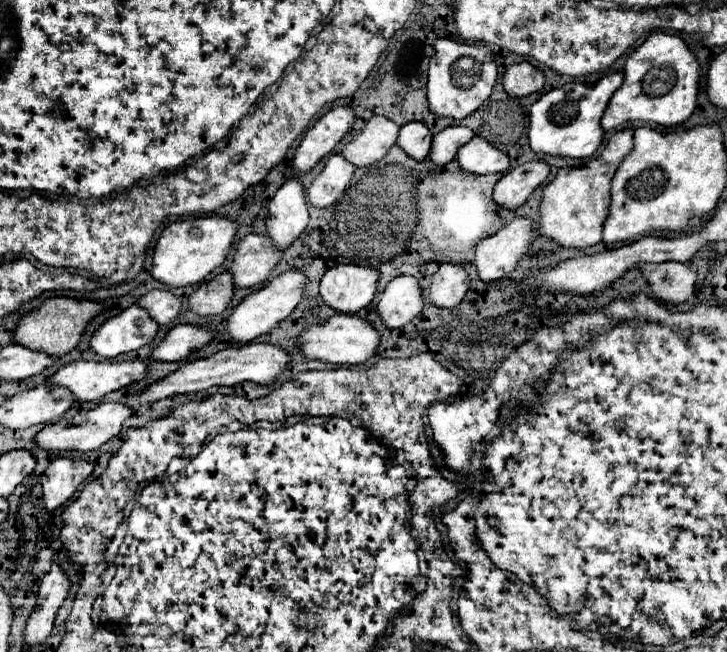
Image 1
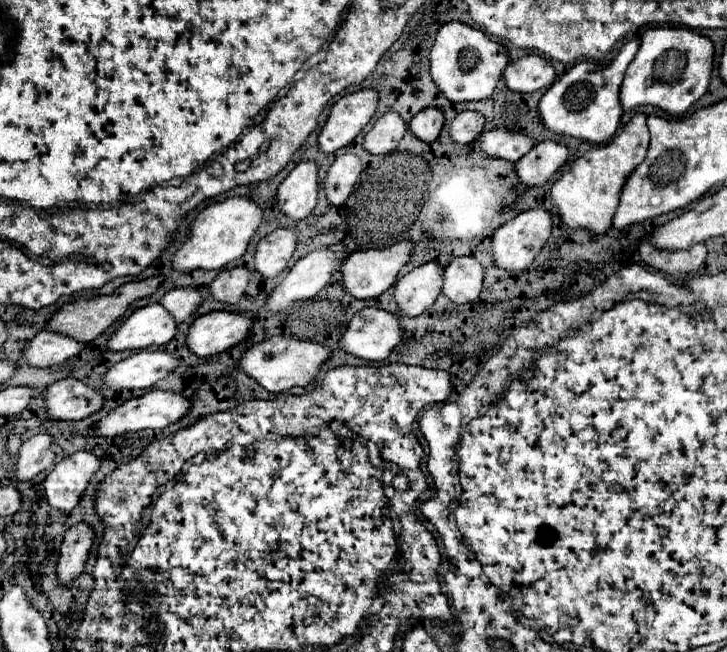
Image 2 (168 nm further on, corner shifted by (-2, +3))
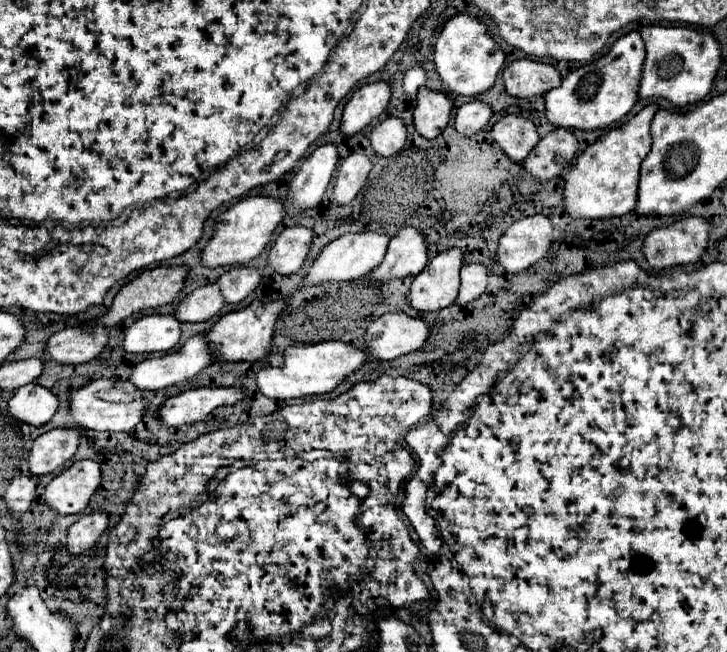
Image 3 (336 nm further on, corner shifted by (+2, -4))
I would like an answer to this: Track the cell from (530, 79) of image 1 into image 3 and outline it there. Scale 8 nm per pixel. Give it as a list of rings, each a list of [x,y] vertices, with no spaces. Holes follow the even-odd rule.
[[[529,58],[511,62],[503,72],[505,88],[511,96],[529,98],[535,94],[545,94],[561,84],[561,74],[555,66],[535,62]]]

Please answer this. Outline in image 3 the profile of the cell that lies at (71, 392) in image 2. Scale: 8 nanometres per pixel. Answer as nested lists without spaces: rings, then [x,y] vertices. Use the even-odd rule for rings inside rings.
[[[93,380],[87,386],[71,394],[71,416],[75,422],[89,430],[107,430],[107,432],[131,432],[137,422],[147,412],[147,402],[139,388],[133,382],[115,382],[115,380]]]

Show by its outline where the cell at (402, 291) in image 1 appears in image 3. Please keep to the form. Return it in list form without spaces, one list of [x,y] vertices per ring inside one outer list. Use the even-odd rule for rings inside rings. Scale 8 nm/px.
[[[449,248],[439,252],[413,280],[409,304],[419,314],[447,308],[455,302],[459,292],[459,270],[463,266],[463,252]]]

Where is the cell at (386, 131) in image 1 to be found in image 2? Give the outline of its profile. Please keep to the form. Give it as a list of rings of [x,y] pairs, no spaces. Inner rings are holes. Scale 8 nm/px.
[[[389,111],[383,117],[379,117],[373,129],[365,135],[363,149],[369,151],[371,155],[385,155],[399,145],[405,131],[407,131],[405,121],[397,113]]]

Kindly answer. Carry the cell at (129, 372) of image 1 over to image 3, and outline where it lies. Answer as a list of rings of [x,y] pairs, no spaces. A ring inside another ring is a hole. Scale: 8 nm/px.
[[[203,334],[189,338],[179,352],[143,360],[133,368],[131,382],[139,390],[161,390],[197,376],[215,362],[213,350]]]

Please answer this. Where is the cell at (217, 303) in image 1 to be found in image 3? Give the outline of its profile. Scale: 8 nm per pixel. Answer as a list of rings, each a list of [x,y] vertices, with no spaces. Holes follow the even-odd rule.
[[[239,266],[239,268],[227,270],[219,278],[219,286],[221,286],[221,292],[223,292],[225,300],[229,304],[237,304],[261,284],[261,278],[263,278],[263,274],[261,274],[259,268]]]

